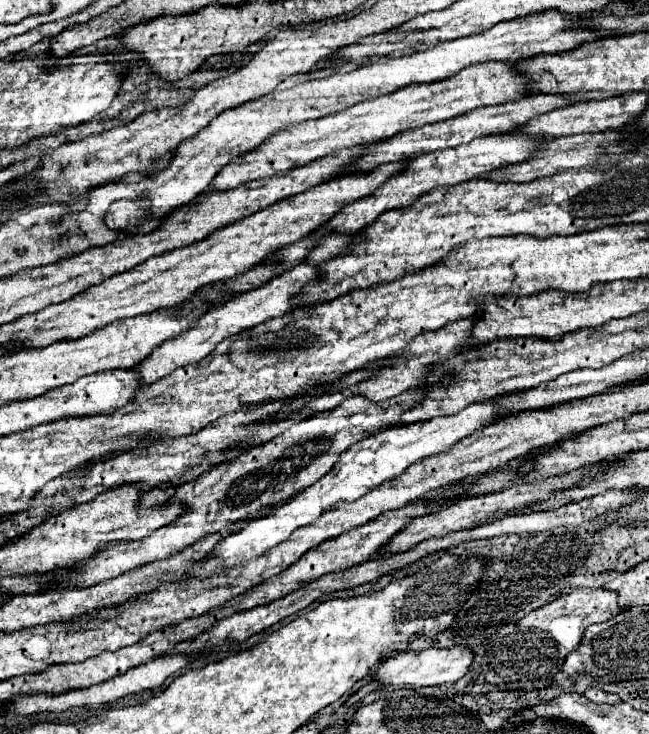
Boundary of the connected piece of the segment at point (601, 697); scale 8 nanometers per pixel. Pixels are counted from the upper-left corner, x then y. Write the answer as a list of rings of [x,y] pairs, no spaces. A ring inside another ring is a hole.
[[[587,688],[583,694],[585,694],[589,700],[597,702],[597,704],[617,704],[617,702],[621,702],[619,696],[615,696],[615,694],[611,694],[611,692],[605,692],[605,690],[601,690],[601,688]]]

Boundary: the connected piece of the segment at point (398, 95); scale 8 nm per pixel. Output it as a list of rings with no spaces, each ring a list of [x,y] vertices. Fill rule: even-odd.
[[[507,62],[475,64],[471,68],[465,68],[451,80],[443,80],[435,84],[411,84],[411,88],[403,88],[399,92],[393,92],[391,96],[365,100],[363,104],[355,104],[347,110],[341,110],[341,112],[335,112],[317,120],[307,120],[305,124],[285,126],[283,130],[269,136],[263,144],[259,144],[259,148],[231,160],[231,164],[227,164],[227,168],[223,168],[215,176],[207,192],[233,190],[251,180],[285,174],[317,158],[329,156],[341,148],[387,140],[395,136],[397,132],[419,128],[425,124],[443,122],[443,120],[449,120],[453,116],[459,116],[463,112],[469,112],[481,106],[493,106],[493,104],[503,104],[509,100],[519,100],[525,96],[525,86],[527,86],[527,78],[523,74],[515,74],[513,66]]]

